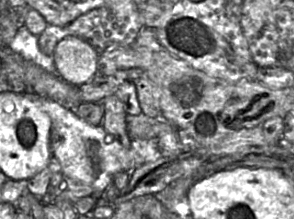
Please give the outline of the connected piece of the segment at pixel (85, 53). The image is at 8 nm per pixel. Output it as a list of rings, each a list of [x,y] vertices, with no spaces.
[[[65,36],[58,42],[53,54],[57,73],[66,82],[80,86],[97,74],[98,54],[85,40]]]

